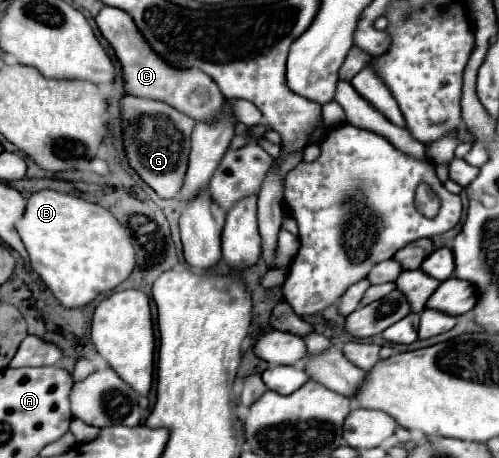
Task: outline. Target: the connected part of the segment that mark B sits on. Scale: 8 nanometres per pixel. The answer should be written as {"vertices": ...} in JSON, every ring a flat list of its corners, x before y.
{"vertices":[[50,189,32,193,26,199,26,211,18,219,16,229,28,251,32,269,64,307,82,307,100,293,112,291,136,265,130,231,104,207,70,193]]}

